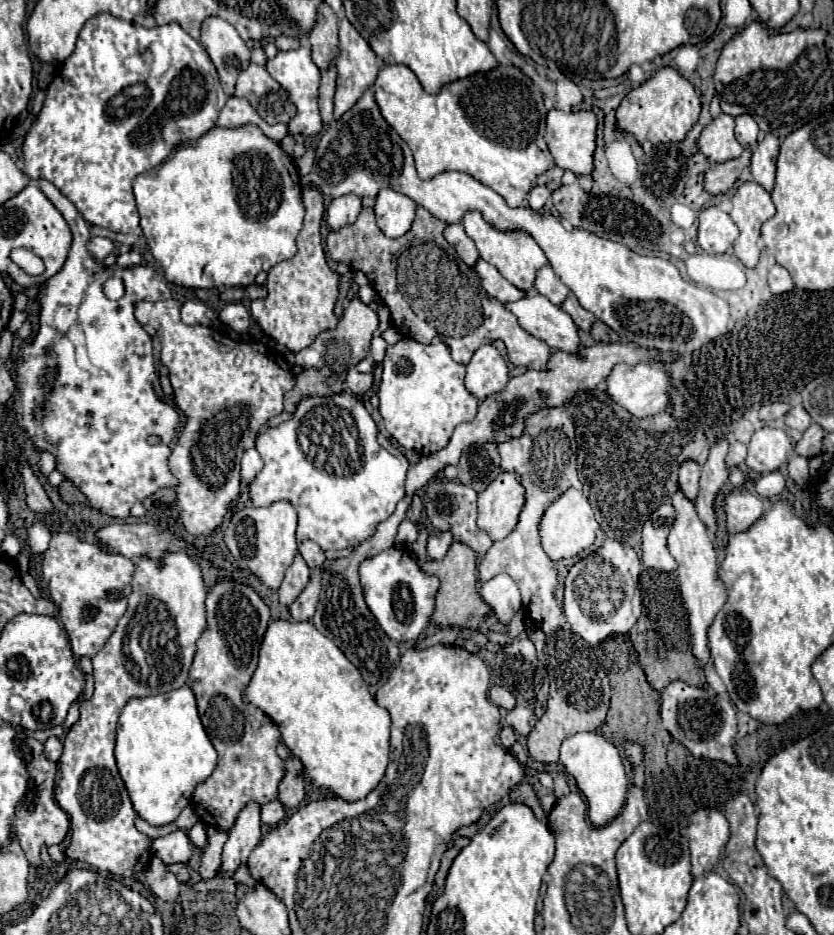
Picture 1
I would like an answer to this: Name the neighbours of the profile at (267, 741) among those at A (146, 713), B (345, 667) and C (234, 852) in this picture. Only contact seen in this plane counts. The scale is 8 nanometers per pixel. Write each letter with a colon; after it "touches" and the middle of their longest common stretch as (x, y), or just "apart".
A: touches (208, 738)
B: touches (257, 662)
C: touches (242, 807)

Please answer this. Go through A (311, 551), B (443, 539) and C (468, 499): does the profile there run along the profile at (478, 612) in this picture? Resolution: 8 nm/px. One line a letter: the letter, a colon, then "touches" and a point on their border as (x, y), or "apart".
A: apart
B: touches (444, 555)
C: touches (468, 546)

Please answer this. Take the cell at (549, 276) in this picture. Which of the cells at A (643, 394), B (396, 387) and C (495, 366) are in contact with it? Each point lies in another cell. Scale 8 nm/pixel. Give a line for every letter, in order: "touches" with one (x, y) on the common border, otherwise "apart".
A: apart
B: apart
C: apart

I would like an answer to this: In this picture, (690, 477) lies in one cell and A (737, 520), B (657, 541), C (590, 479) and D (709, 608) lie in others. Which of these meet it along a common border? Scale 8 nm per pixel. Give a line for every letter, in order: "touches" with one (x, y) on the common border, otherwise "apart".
A: apart
B: apart
C: touches (679, 466)
D: touches (685, 495)

